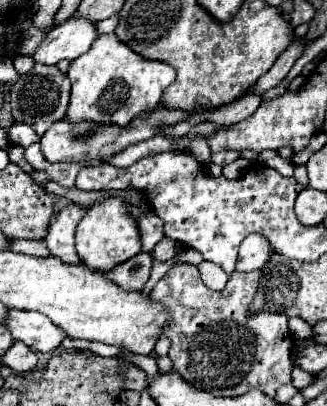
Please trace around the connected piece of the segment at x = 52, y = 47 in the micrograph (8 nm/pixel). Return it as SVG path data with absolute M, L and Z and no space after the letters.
M71 18L71 22L63 22L61 26L55 26L47 34L47 38L35 50L33 58L35 62L41 62L41 64L57 64L59 60L75 60L77 56L89 50L89 46L97 40L97 36L99 32L97 32L95 22L91 22L91 18Z

